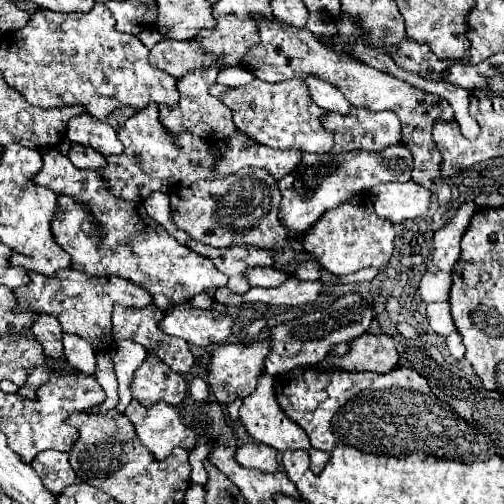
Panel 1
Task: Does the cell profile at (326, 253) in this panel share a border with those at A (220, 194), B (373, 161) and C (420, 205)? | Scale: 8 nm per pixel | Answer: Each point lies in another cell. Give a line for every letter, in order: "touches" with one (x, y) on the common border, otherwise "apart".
A: touches (313, 255)
B: touches (330, 209)
C: touches (375, 210)

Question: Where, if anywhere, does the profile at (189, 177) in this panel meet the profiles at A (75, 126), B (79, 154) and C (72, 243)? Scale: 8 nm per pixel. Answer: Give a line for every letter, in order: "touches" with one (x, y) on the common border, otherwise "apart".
A: touches (122, 147)
B: touches (105, 164)
C: touches (116, 195)

